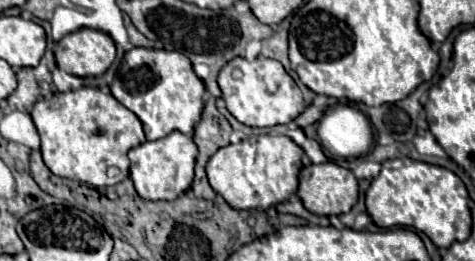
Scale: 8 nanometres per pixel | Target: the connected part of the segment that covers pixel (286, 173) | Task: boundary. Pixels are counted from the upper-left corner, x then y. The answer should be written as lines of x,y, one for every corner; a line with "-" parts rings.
245,128
244,132
233,130
230,136
232,144
219,148
207,162
207,178
211,188
235,210
269,208
273,204
285,202
297,190
297,174
301,170
303,150
291,138
286,135
261,135
259,131
257,134
257,128
250,129
251,135
246,133

